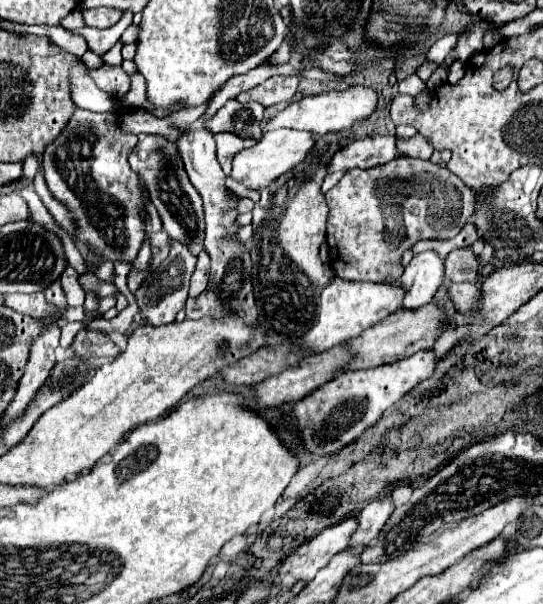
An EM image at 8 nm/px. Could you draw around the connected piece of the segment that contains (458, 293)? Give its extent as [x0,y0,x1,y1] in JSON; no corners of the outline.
[446,282,480,314]

